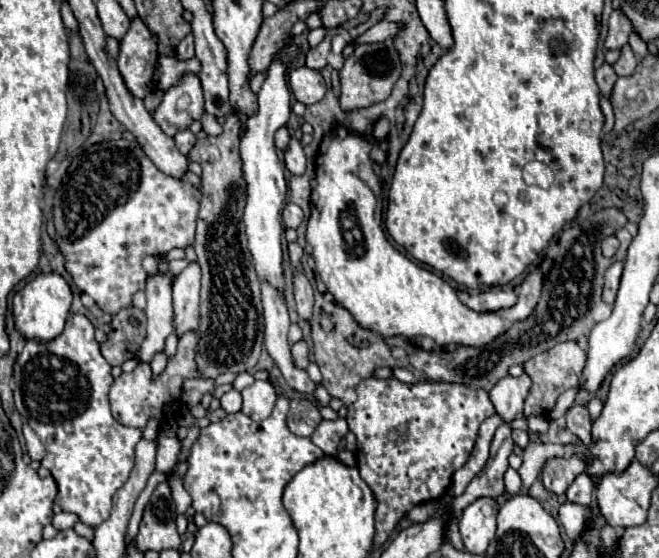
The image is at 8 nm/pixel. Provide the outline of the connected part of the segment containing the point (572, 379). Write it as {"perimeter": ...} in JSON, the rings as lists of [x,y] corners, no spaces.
{"perimeter":[[[561,342],[561,344],[553,346],[551,350],[537,354],[531,360],[527,360],[523,364],[523,368],[531,376],[533,386],[531,386],[531,392],[525,400],[525,420],[531,416],[545,416],[547,418],[551,414],[551,410],[555,408],[557,398],[565,390],[579,386],[579,376],[581,376],[581,370],[585,368],[585,360],[587,360],[587,356],[579,348],[577,342]]]}

